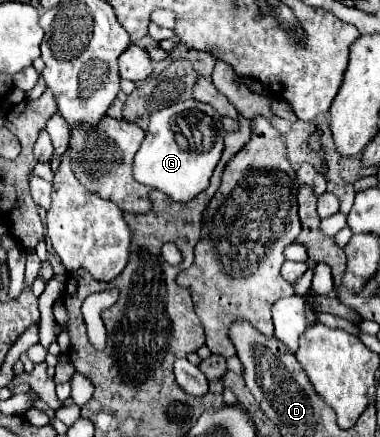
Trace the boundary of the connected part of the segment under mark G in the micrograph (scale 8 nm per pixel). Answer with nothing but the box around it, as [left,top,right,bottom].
[134,99,224,203]

